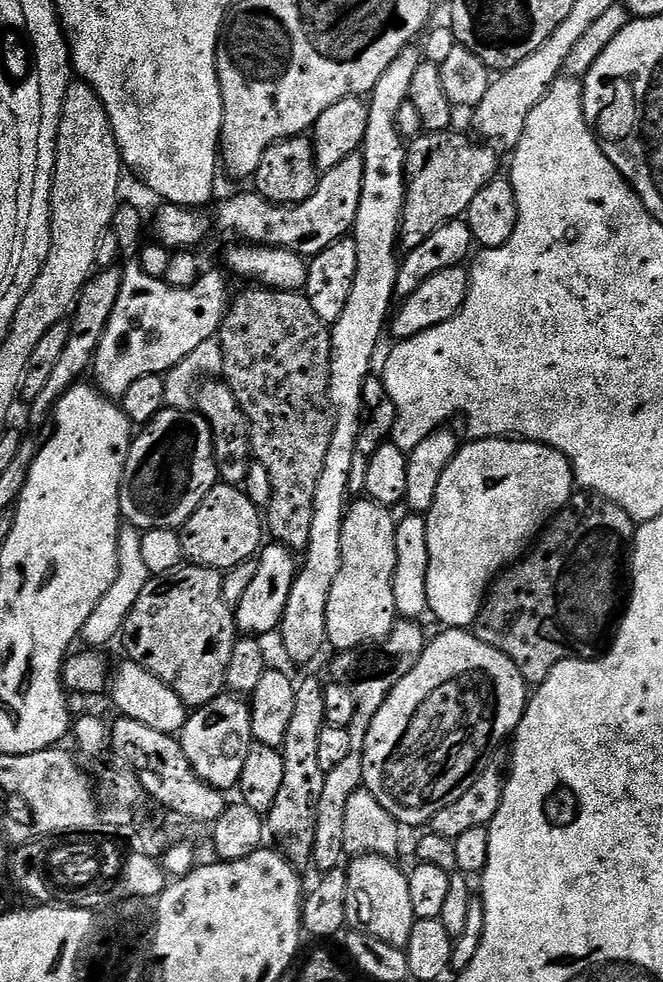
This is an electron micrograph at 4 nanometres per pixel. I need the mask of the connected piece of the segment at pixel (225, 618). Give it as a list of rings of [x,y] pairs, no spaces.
[[[189,563],[146,582],[118,637],[124,643],[123,655],[166,682],[189,710],[214,702],[225,691],[226,666],[237,639],[234,608],[224,597],[221,569]]]

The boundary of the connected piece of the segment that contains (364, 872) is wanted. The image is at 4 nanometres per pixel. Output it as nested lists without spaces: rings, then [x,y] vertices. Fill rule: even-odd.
[[[353,856],[347,861],[346,867],[346,914],[347,927],[365,936],[373,936],[395,948],[407,949],[410,934],[417,918],[414,906],[410,903],[410,886],[405,869],[396,865],[395,859],[386,856]]]

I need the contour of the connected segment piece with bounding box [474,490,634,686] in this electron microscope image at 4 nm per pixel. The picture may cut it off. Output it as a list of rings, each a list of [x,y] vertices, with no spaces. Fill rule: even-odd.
[[[587,490],[573,495],[572,499],[568,501],[568,505],[561,512],[557,512],[547,527],[539,533],[538,539],[531,545],[527,555],[519,562],[513,563],[511,567],[496,577],[485,595],[484,604],[480,608],[480,613],[474,625],[474,635],[482,642],[486,642],[486,646],[494,646],[494,650],[506,654],[506,658],[510,658],[510,662],[514,662],[514,666],[518,666],[518,670],[522,674],[524,681],[532,686],[538,686],[542,683],[550,674],[550,670],[554,670],[554,666],[558,666],[558,662],[595,657],[609,643],[610,637],[614,632],[614,621],[618,616],[616,603],[620,600],[620,583],[623,580],[625,583],[626,580],[626,565],[630,560],[630,545],[633,539],[634,522],[630,518],[630,514],[626,514],[624,508],[619,508],[617,504],[610,502],[605,496],[597,496]]]

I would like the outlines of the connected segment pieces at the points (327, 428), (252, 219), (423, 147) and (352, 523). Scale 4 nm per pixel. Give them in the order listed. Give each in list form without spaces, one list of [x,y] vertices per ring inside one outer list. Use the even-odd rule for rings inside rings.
[[[252,286],[249,292],[244,292],[240,297],[229,303],[224,320],[220,323],[218,343],[222,354],[222,379],[228,389],[234,394],[238,406],[248,423],[248,443],[252,446],[252,456],[265,468],[272,487],[272,497],[266,507],[266,528],[275,543],[284,545],[285,548],[303,550],[310,542],[310,522],[314,519],[314,490],[318,490],[318,477],[322,475],[322,466],[326,466],[326,450],[330,446],[332,425],[326,409],[329,407],[328,387],[330,386],[330,358],[332,357],[332,334],[329,325],[314,314],[314,306],[310,306],[308,297],[300,292],[278,292],[263,286]]]
[[[363,155],[342,158],[338,166],[317,179],[314,194],[303,204],[272,204],[254,190],[240,192],[221,202],[216,212],[216,224],[226,235],[240,236],[236,238],[253,246],[285,248],[305,258],[317,256],[326,250],[326,246],[345,239],[356,225],[363,173]]]
[[[456,131],[424,132],[407,145],[404,157],[404,183],[406,185],[404,215],[399,235],[403,247],[404,244],[406,246],[405,249],[411,250],[422,246],[422,242],[426,242],[426,238],[430,238],[430,234],[434,234],[438,226],[448,224],[451,220],[461,219],[467,213],[474,194],[478,194],[478,190],[482,190],[482,186],[486,186],[491,180],[497,179],[497,149],[484,142],[476,142],[476,145],[472,145],[462,133]]]
[[[356,498],[347,505],[342,522],[342,562],[338,570],[338,578],[334,578],[334,586],[330,586],[330,598],[326,602],[326,634],[328,635],[327,643],[333,644],[336,652],[346,652],[352,649],[362,649],[365,646],[375,645],[377,642],[387,641],[389,633],[395,627],[398,621],[396,607],[394,606],[394,590],[392,589],[392,579],[394,578],[394,566],[396,565],[396,551],[394,542],[396,541],[397,517],[392,517],[393,513],[380,504],[367,498]]]

